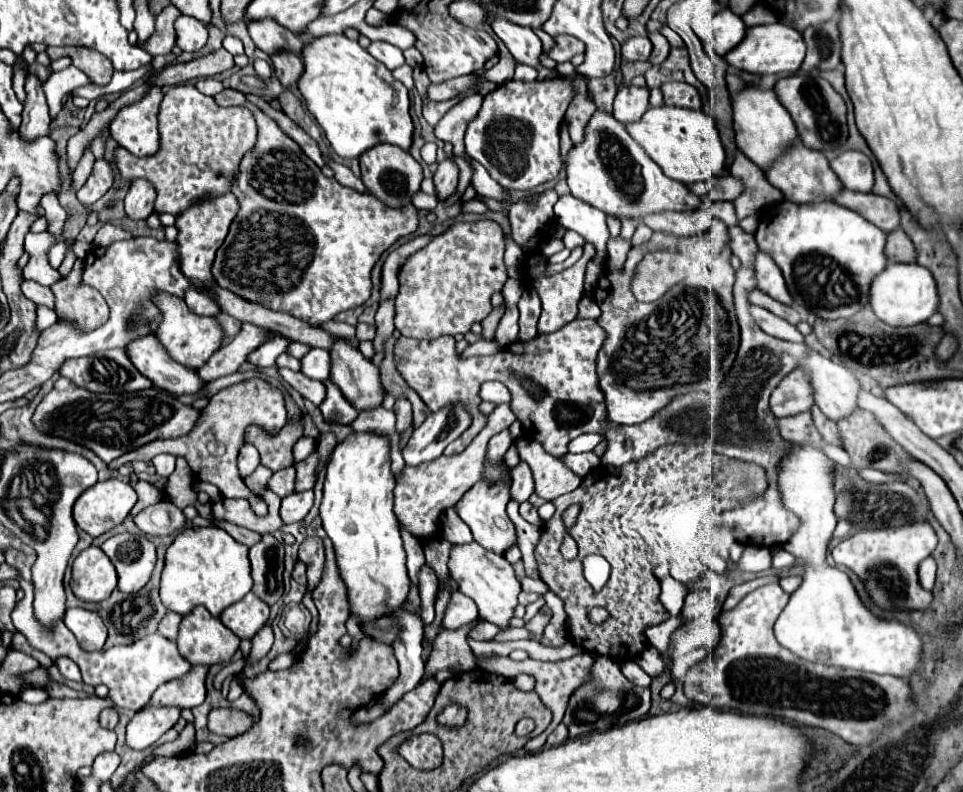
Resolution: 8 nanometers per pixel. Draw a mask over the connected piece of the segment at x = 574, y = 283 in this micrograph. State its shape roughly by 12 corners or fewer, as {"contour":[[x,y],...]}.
{"contour":[[586,243],[572,267],[552,277],[546,261],[528,271],[542,312],[538,335],[576,319],[586,263],[594,247]]}

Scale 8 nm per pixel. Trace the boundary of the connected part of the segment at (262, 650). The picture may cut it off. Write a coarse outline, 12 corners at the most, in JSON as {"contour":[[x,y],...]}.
{"contour":[[264,625],[252,637],[250,663],[272,647],[272,627]]}

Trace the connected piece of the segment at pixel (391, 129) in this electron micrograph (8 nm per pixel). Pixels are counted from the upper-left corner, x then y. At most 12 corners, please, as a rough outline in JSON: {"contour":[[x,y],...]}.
{"contour":[[346,35],[302,47],[298,89],[340,157],[410,149],[408,89]]}

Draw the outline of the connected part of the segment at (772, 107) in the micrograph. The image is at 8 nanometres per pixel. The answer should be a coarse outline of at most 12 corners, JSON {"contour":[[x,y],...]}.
{"contour":[[774,89],[732,93],[738,149],[762,171],[798,137]]}

